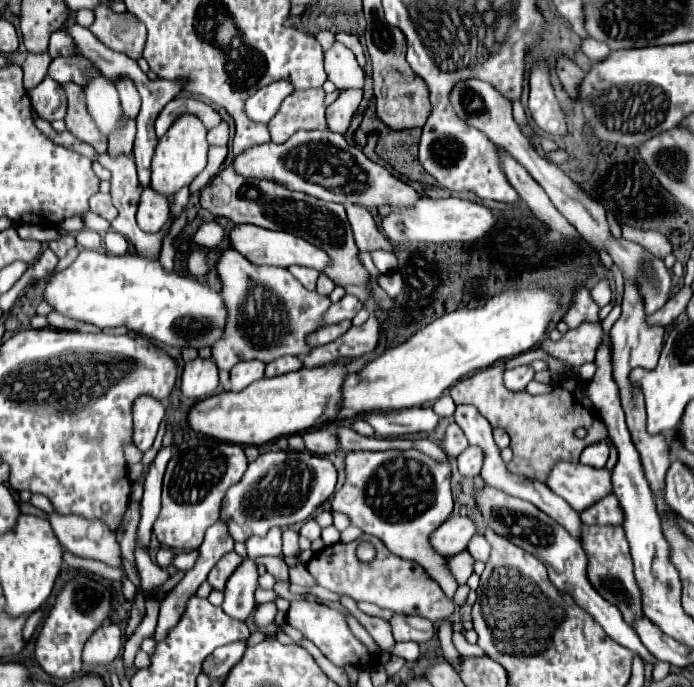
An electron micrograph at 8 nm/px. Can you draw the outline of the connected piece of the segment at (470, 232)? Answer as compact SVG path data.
M421 198L415 206L407 210L391 212L381 220L381 230L391 242L469 242L483 238L493 226L497 218L493 212L477 202L463 198Z

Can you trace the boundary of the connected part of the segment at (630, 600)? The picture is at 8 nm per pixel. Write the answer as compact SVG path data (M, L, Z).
M583 526L583 550L589 558L589 580L593 588L611 604L615 604L627 624L639 618L641 612L641 592L635 584L633 576L633 560L629 554L629 544L625 538L625 530L621 526Z

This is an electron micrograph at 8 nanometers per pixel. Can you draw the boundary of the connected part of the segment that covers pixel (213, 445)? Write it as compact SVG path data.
M195 436L177 446L163 480L163 508L153 526L157 540L173 550L197 550L203 542L205 530L219 520L219 508L227 488L239 482L245 470L247 458L239 444Z

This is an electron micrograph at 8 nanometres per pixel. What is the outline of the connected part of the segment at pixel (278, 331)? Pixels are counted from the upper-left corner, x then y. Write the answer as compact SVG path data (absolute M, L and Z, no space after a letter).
M225 248L215 264L215 270L221 280L221 298L227 308L227 322L223 328L223 336L211 346L213 360L217 362L219 370L231 370L241 360L263 360L273 362L281 356L297 356L305 358L311 352L307 344L307 336L323 328L323 316L331 306L329 296L321 296L319 292L311 292L299 284L299 280L287 270L279 266L257 266L251 264L245 256L235 252L233 248Z

